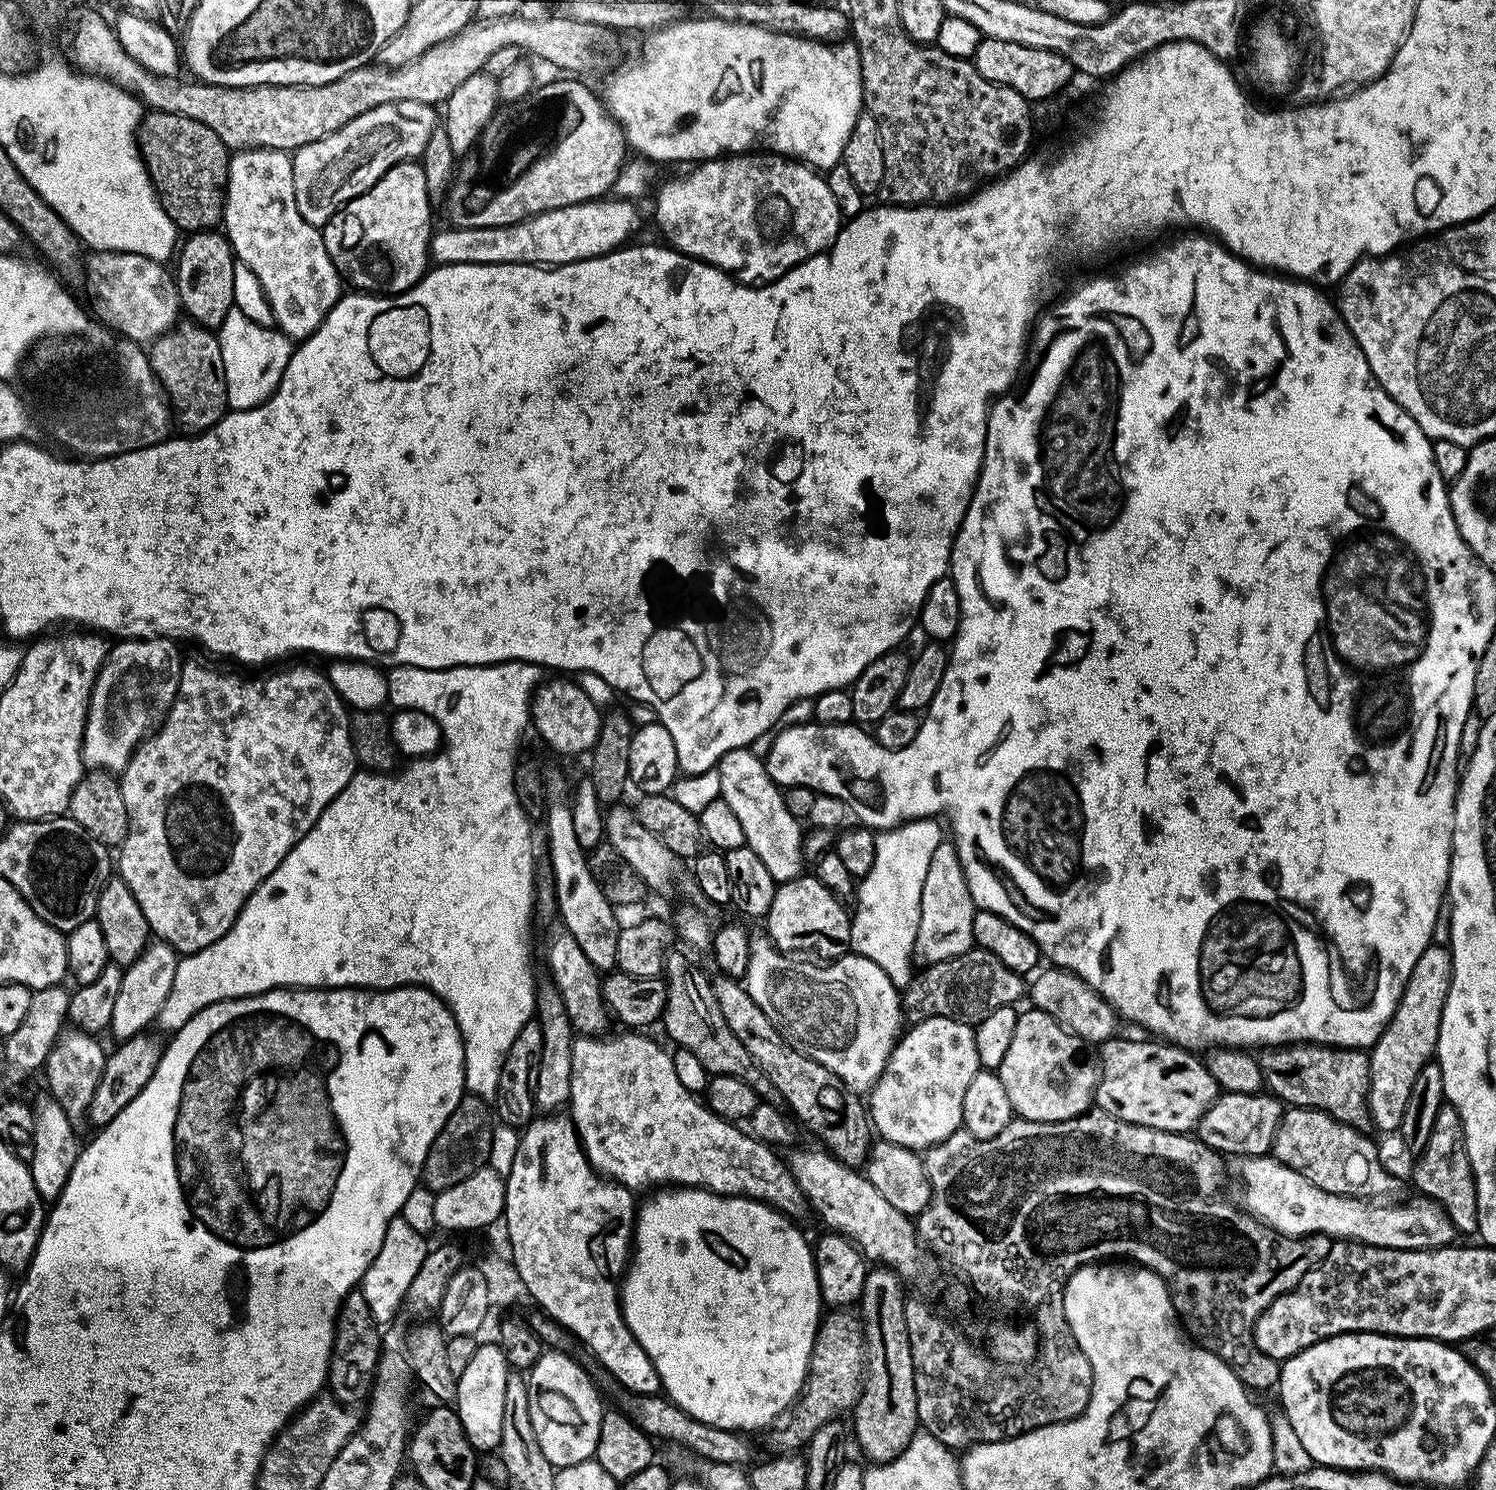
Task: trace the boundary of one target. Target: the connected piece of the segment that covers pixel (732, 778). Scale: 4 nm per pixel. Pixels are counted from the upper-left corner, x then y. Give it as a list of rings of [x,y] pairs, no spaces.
[[[751,747],[735,748],[720,759],[718,779],[720,799],[734,810],[742,825],[746,847],[762,858],[766,870],[770,870],[770,878],[782,885],[801,875],[805,871],[806,836],[803,831],[800,833],[801,821],[787,809],[780,785],[772,781],[767,763]]]

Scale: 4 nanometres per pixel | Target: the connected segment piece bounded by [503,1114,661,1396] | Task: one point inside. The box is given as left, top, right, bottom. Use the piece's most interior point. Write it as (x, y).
(571, 1229)

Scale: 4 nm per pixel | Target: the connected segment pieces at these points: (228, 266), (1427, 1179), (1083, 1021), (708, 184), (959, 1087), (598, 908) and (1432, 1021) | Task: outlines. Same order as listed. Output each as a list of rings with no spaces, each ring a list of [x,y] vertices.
[[[220,230],[194,232],[179,245],[175,257],[174,279],[180,295],[180,307],[187,319],[204,328],[220,329],[229,310],[234,307],[234,266],[237,259],[228,237]]]
[[[1445,1102],[1438,1110],[1438,1118],[1434,1118],[1434,1130],[1415,1160],[1416,1165],[1412,1168],[1412,1180],[1416,1183],[1415,1191],[1435,1201],[1436,1204],[1441,1204],[1450,1222],[1456,1227],[1457,1233],[1479,1233],[1476,1183],[1470,1158],[1466,1154],[1462,1118],[1458,1118],[1458,1110],[1455,1106]]]
[[[1048,966],[1045,972],[1039,972],[1037,971],[1031,977],[1033,980],[1030,980],[1026,988],[1027,999],[1032,999],[1031,1007],[1039,1008],[1041,1012],[1050,1014],[1054,1022],[1061,1024],[1067,1032],[1074,1033],[1088,1046],[1092,1044],[1099,1046],[1117,1035],[1118,1017],[1115,1010],[1089,984],[1082,982],[1078,974],[1074,974],[1068,968],[1055,966]]]
[[[752,150],[747,154],[725,154],[714,160],[705,160],[697,163],[693,168],[696,168],[693,172],[688,172],[685,176],[676,176],[661,186],[660,193],[656,196],[656,224],[660,227],[661,234],[665,236],[663,239],[677,252],[692,256],[696,260],[703,260],[705,264],[712,264],[741,282],[777,280],[779,276],[786,274],[796,264],[801,264],[808,257],[827,249],[842,227],[838,202],[834,202],[834,194],[830,194],[827,179],[817,169],[795,158],[789,158],[783,154],[773,154],[768,150]]]
[[[945,1016],[915,1021],[892,1049],[866,1104],[879,1139],[913,1150],[927,1150],[961,1131],[962,1102],[974,1074],[981,1071],[976,1034],[971,1024]]]
[[[549,771],[546,776],[546,783],[548,786],[548,803],[546,805],[547,811],[550,813],[550,820],[552,816],[552,842],[550,848],[552,850],[552,870],[556,878],[556,884],[554,883],[554,895],[556,898],[556,903],[558,905],[558,916],[559,919],[564,919],[563,927],[568,931],[571,936],[576,939],[578,946],[582,946],[582,954],[586,954],[586,958],[591,962],[591,964],[598,970],[612,970],[616,968],[616,959],[618,958],[618,934],[620,933],[622,924],[621,921],[616,921],[617,909],[614,907],[610,901],[606,898],[606,894],[602,894],[602,890],[598,886],[598,882],[594,878],[592,873],[592,867],[588,864],[589,853],[584,849],[584,847],[578,842],[578,837],[574,835],[574,818],[572,817],[572,809],[566,803],[566,796],[564,800],[564,776],[560,772]]]
[[[1435,942],[1414,962],[1414,970],[1404,987],[1402,998],[1384,1028],[1384,1033],[1376,1039],[1370,1049],[1370,1082],[1368,1083],[1368,1113],[1372,1119],[1372,1128],[1380,1132],[1399,1133],[1402,1126],[1402,1114],[1406,1114],[1406,1102],[1410,1102],[1410,1089],[1414,1087],[1414,1078],[1418,1078],[1418,1070],[1426,1066],[1436,1055],[1436,1043],[1442,1026],[1442,1010],[1446,1006],[1446,994],[1450,994],[1452,981],[1451,947]]]

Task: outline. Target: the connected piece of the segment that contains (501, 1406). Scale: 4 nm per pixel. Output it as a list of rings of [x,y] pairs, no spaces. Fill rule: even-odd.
[[[481,1343],[474,1350],[474,1358],[466,1365],[466,1370],[456,1377],[458,1390],[454,1407],[464,1427],[468,1441],[477,1453],[483,1454],[499,1449],[502,1438],[502,1413],[506,1410],[506,1382],[509,1374],[508,1359],[502,1354],[499,1343]]]

